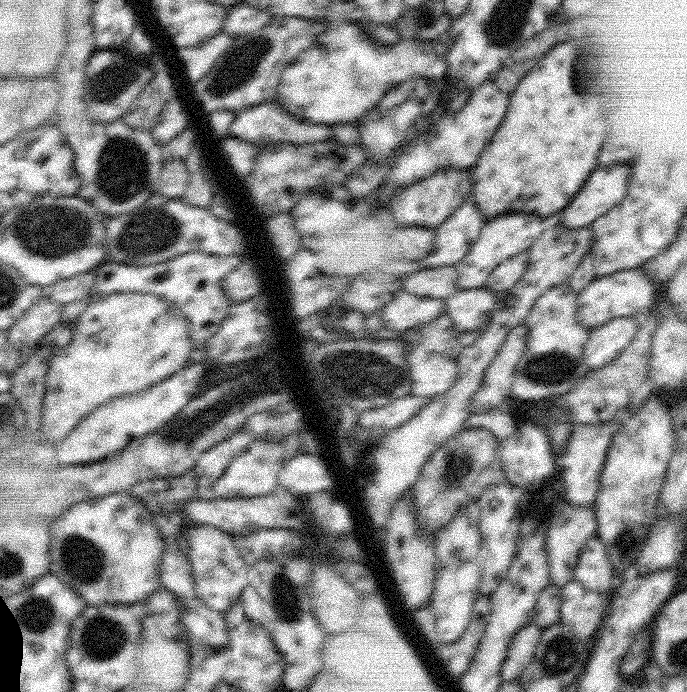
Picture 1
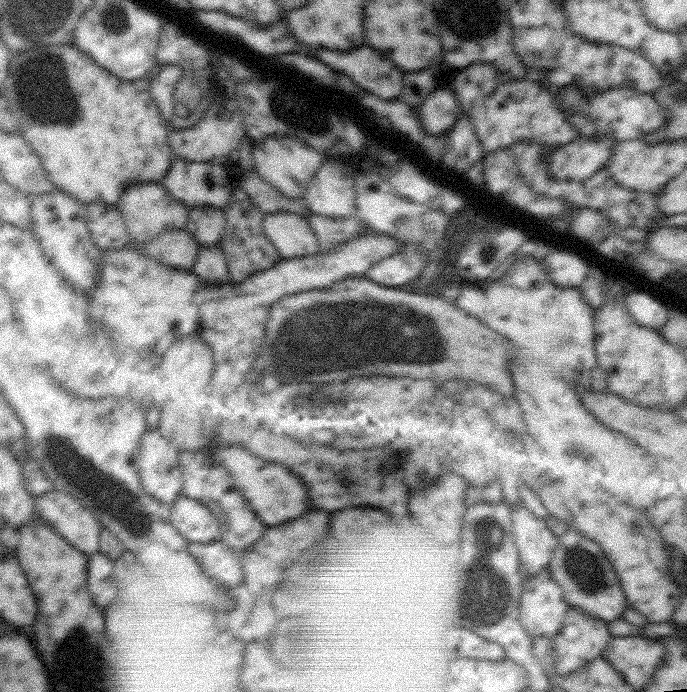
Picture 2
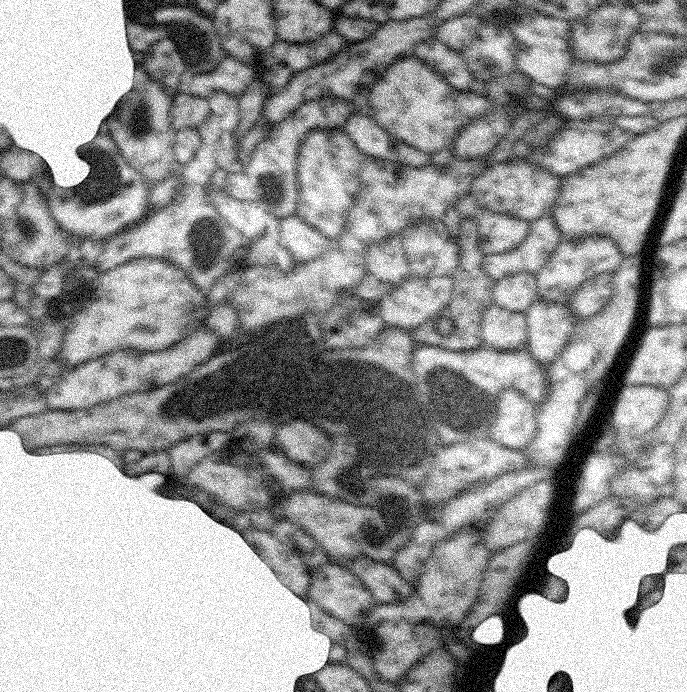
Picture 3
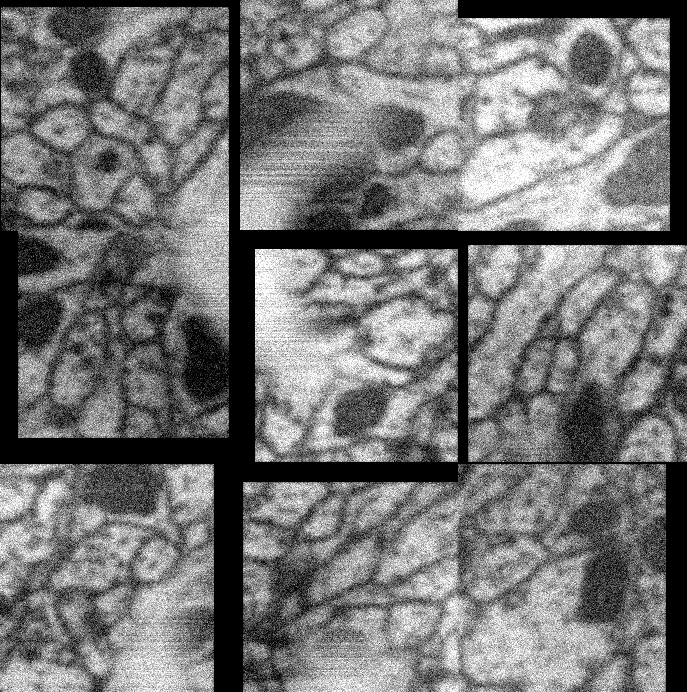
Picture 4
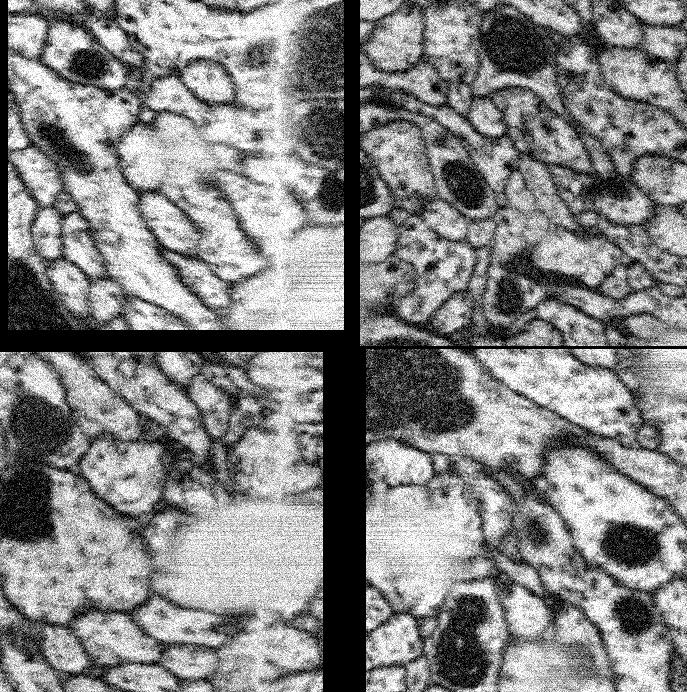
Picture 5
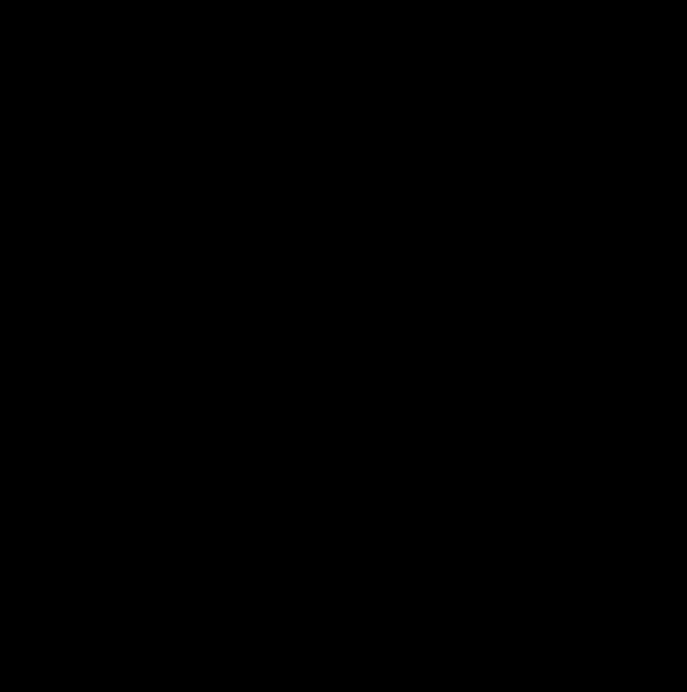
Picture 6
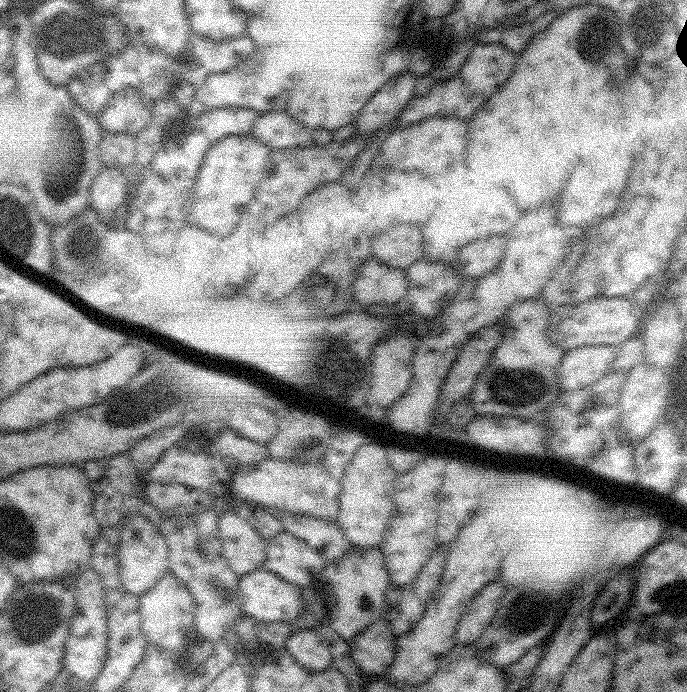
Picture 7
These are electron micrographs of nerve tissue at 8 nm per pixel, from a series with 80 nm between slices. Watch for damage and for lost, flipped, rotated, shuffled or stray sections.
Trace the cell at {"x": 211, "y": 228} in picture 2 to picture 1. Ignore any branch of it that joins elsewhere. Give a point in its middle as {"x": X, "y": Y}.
{"x": 435, "y": 281}

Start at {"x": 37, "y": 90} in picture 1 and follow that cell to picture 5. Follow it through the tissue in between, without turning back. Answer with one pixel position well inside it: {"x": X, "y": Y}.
{"x": 629, "y": 73}

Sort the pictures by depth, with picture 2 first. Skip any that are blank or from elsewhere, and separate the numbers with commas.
2, 5, 4, 3, 7, 1

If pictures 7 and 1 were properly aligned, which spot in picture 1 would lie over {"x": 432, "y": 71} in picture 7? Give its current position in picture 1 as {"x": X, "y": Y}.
{"x": 438, "y": 110}

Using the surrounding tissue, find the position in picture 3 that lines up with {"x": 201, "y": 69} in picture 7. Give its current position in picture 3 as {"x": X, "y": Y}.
{"x": 282, "y": 64}

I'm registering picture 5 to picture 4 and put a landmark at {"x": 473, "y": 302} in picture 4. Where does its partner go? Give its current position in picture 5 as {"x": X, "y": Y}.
{"x": 163, "y": 197}

